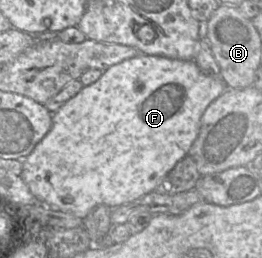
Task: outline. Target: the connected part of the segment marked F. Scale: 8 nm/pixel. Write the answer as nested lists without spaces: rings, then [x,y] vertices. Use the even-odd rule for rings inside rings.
[[[139,56],[127,59],[103,71],[102,76],[89,86],[82,89],[68,100],[52,115],[52,127],[46,136],[35,146],[33,151],[22,160],[22,178],[31,193],[41,201],[49,204],[52,210],[72,213],[78,218],[86,218],[97,206],[106,205],[111,208],[130,203],[140,197],[155,191],[163,178],[174,166],[189,153],[196,140],[200,120],[206,108],[227,89],[220,77],[211,77],[204,74],[194,60],[170,59],[162,56]]]

